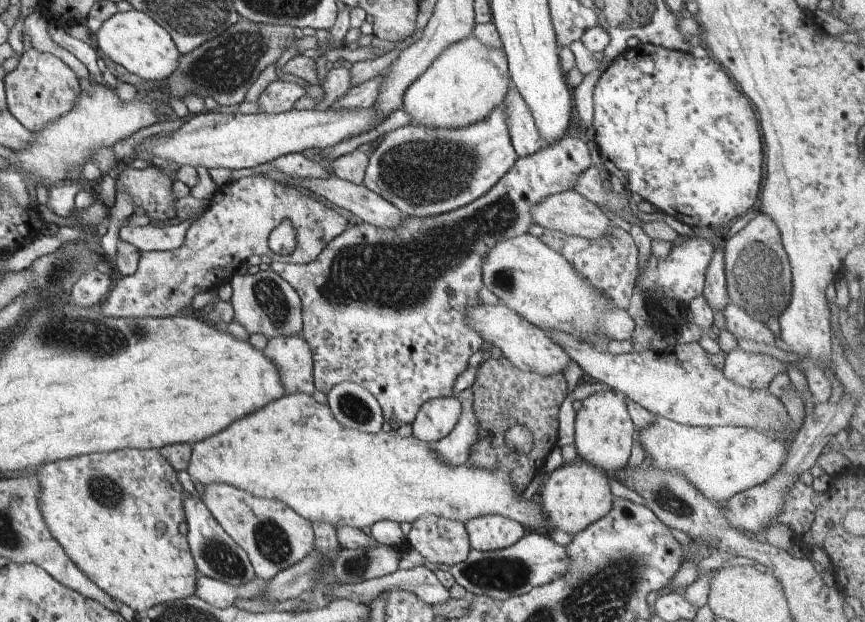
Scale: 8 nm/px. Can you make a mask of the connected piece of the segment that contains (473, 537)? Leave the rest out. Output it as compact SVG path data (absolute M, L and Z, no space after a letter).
M501 514L478 515L464 524L470 544L479 551L490 552L508 548L526 534L518 521Z

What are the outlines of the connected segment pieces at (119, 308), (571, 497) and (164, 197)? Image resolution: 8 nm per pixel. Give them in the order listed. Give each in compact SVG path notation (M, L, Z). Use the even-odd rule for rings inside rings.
M264 175L244 177L215 190L207 209L188 227L184 242L167 253L163 251L141 251L134 274L123 276L111 288L98 308L103 316L114 318L173 317L194 313L192 300L199 292L214 290L220 284L230 282L237 269L253 254L269 256L273 261L303 265L312 262L336 238L348 228L348 221L338 212L327 208L321 202L302 195L297 189L273 181ZM282 222L292 222L296 231L295 249L286 256L274 254L269 249L270 233Z
M584 460L560 465L545 476L542 490L543 513L549 519L550 530L558 529L568 534L578 534L587 526L606 516L613 507L614 495L610 491L610 475Z
M121 167L116 180L117 192L129 192L134 206L142 206L145 214L153 220L166 220L175 216L175 202L172 184L168 175L159 167Z

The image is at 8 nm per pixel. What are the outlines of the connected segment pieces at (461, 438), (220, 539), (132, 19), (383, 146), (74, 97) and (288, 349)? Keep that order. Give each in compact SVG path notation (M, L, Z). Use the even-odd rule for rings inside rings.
M471 388L458 394L461 405L461 415L450 434L439 441L431 443L437 459L448 466L464 465L469 460L469 450L477 441L478 421L473 413L474 395Z
M184 490L182 498L185 512L184 534L199 574L227 582L228 585L249 583L256 574L246 551L220 526L200 496L190 495Z
M136 9L118 11L103 22L95 34L94 45L101 55L108 56L112 62L124 66L128 72L137 74L144 80L163 81L178 66L181 53L172 37L145 12Z
M500 104L484 120L469 127L435 129L409 124L386 133L378 148L371 152L363 184L397 206L407 217L437 217L474 202L486 194L518 158L511 143L504 107Z
M34 48L23 52L17 67L2 74L2 79L7 109L22 126L35 134L74 109L81 94L78 77L68 65L51 53L41 53Z
M302 334L278 337L267 342L263 353L278 369L286 395L305 394L312 397L313 356L309 342Z

